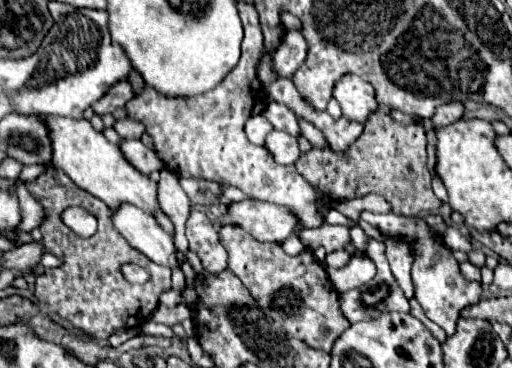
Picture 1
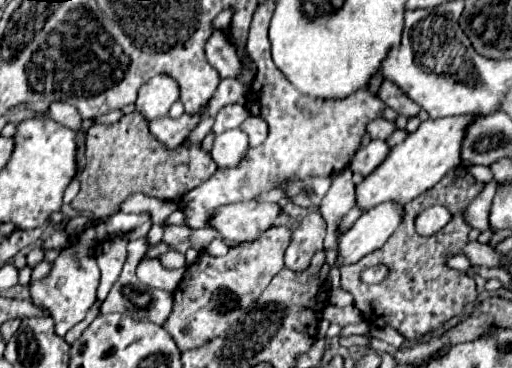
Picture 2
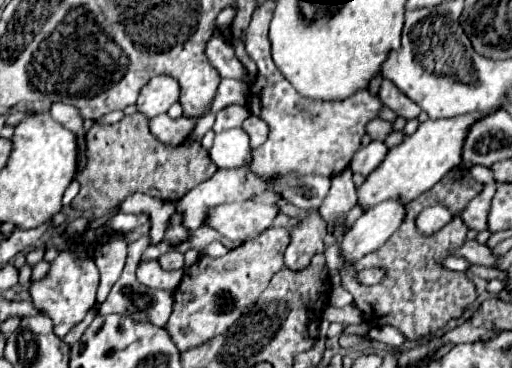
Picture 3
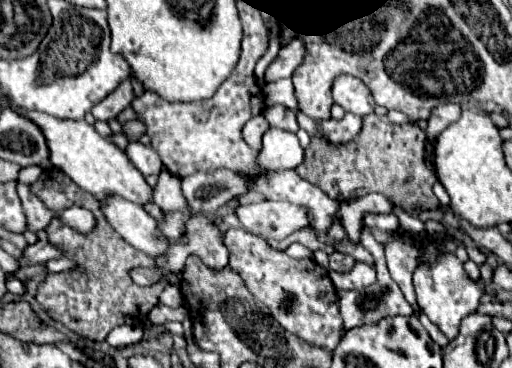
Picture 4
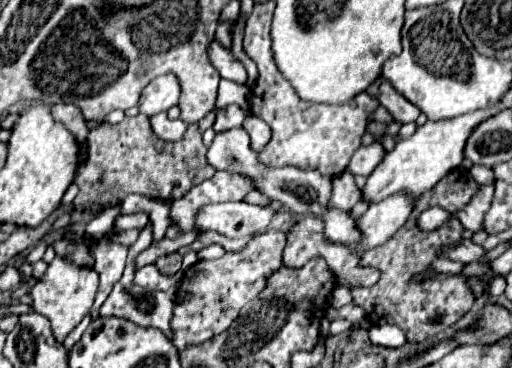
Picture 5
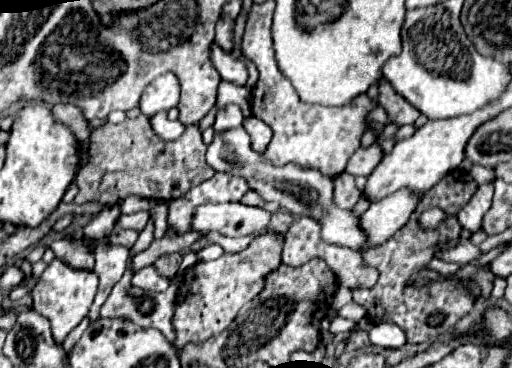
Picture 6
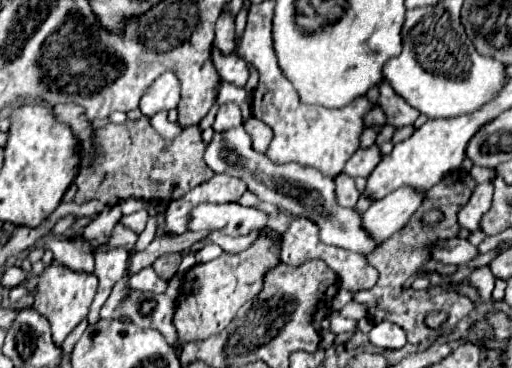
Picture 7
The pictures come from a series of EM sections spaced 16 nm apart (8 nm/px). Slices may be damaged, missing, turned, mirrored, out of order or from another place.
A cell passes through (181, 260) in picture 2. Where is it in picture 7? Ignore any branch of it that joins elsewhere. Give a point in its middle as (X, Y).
(167, 265)

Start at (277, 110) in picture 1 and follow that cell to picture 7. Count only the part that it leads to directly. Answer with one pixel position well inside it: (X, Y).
(230, 115)

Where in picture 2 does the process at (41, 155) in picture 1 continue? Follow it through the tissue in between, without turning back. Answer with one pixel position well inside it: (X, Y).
(494, 137)

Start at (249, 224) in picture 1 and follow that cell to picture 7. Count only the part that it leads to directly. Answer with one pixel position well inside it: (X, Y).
(236, 221)

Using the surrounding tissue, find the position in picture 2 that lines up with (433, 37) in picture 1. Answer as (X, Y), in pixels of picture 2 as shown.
(78, 37)

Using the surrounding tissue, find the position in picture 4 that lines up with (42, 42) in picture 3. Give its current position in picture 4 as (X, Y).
(469, 42)

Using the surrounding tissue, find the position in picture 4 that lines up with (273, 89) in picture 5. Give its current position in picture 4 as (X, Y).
(238, 89)

